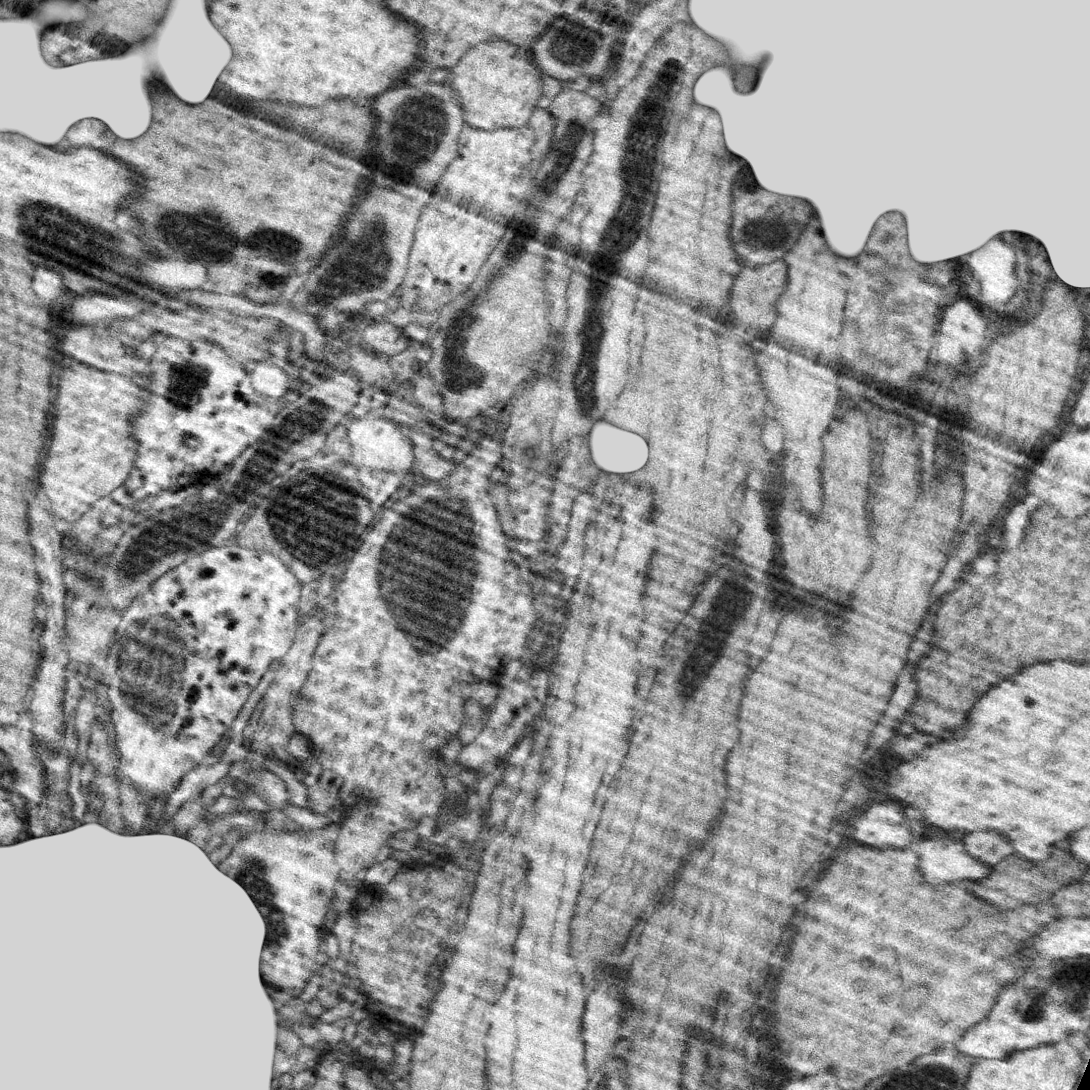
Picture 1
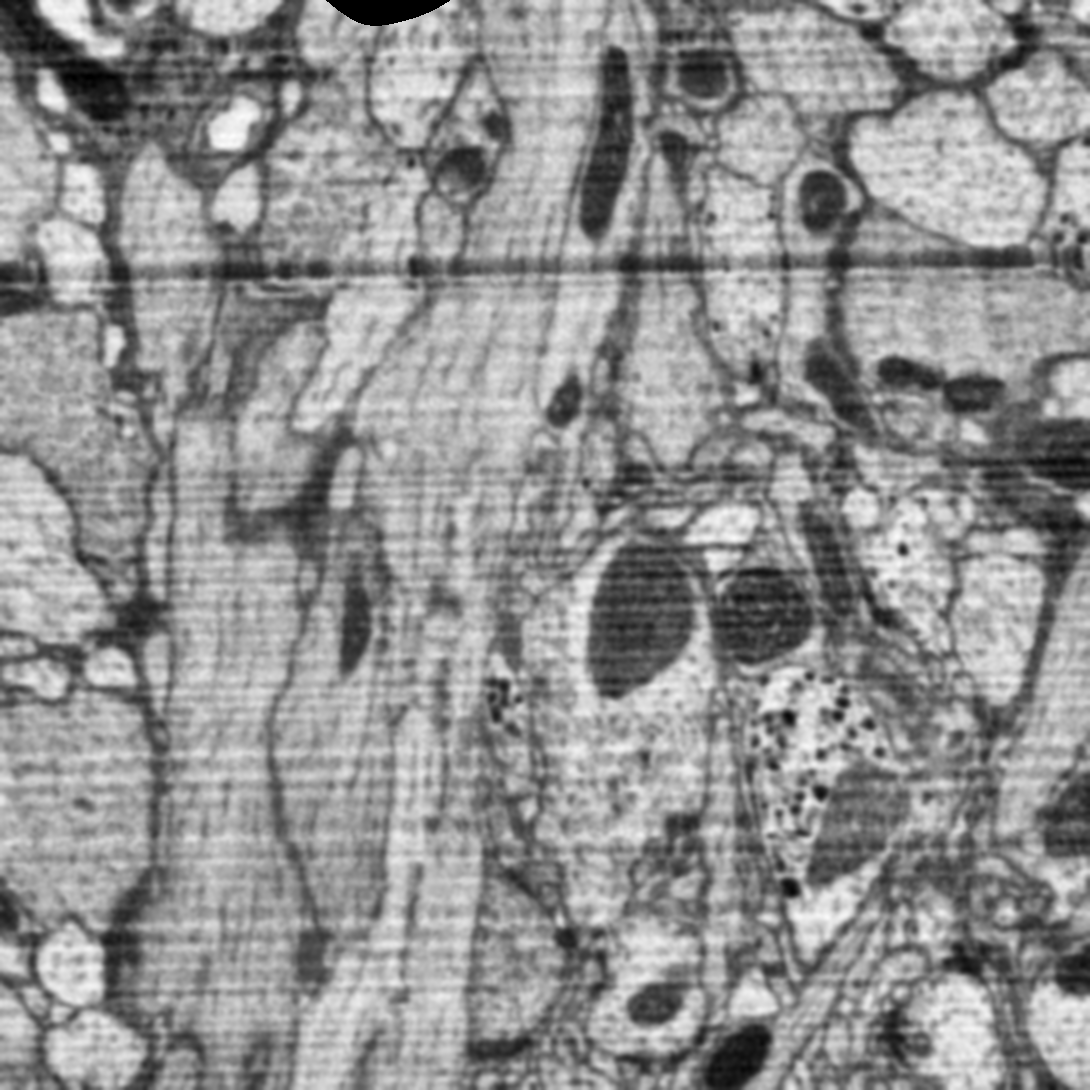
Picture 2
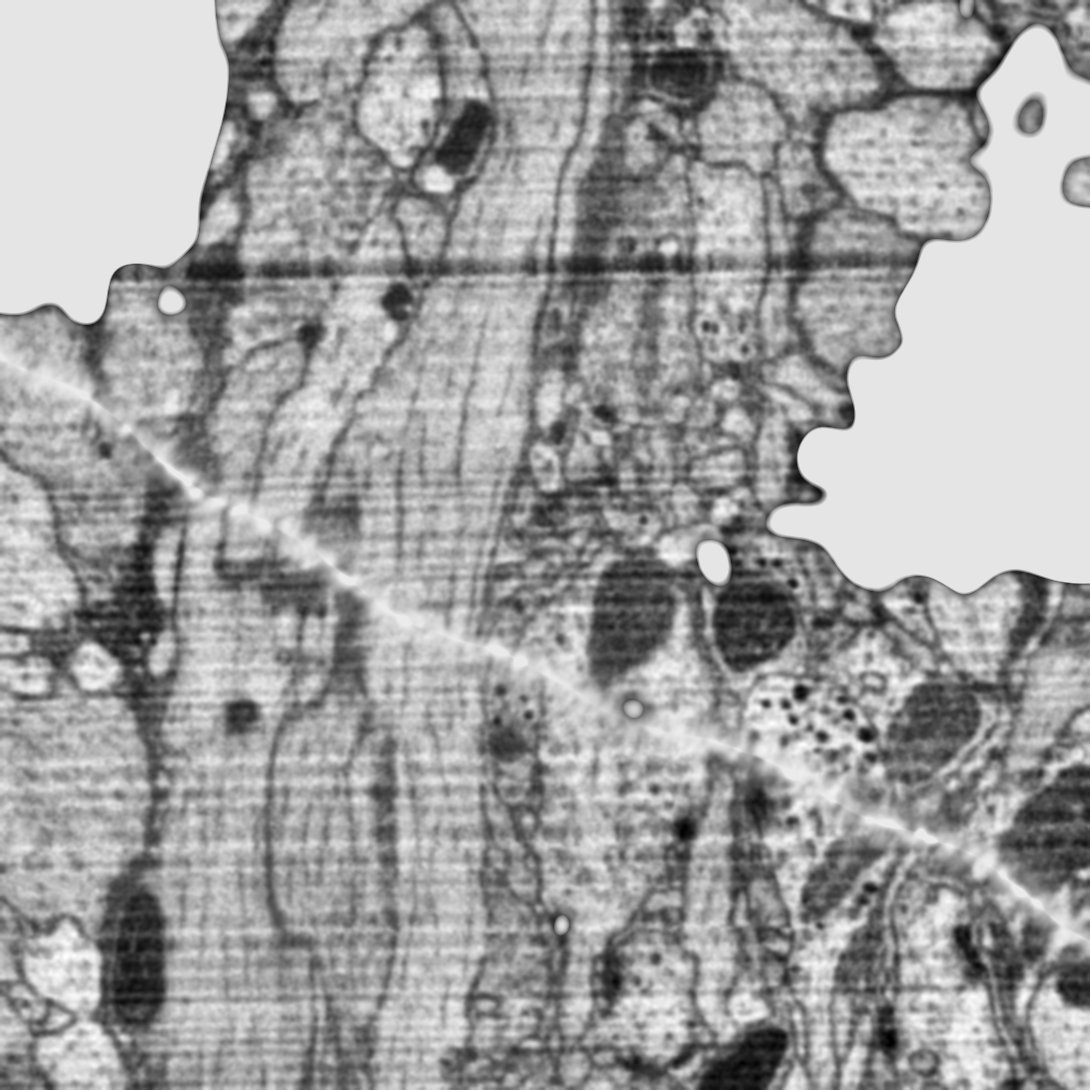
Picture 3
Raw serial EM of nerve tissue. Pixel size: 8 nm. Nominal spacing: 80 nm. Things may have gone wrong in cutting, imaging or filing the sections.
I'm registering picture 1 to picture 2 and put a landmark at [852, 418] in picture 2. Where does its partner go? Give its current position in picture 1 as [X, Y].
[310, 309]

